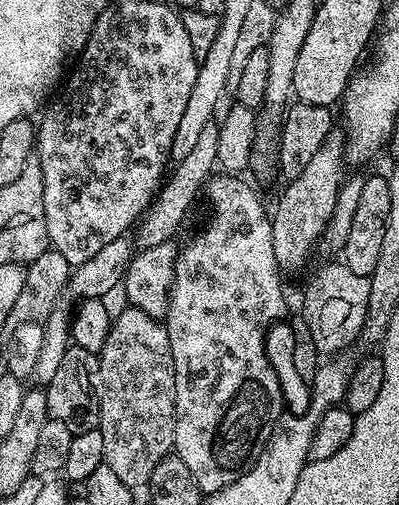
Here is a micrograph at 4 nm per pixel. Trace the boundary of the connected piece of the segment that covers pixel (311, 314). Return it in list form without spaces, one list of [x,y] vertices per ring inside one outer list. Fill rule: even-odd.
[[[342,261],[320,268],[311,277],[300,311],[308,321],[308,329],[312,329],[312,337],[316,341],[319,352],[338,351],[341,347],[348,346],[354,338],[362,335],[369,293],[369,278],[360,273],[352,273],[352,269],[348,269]]]

